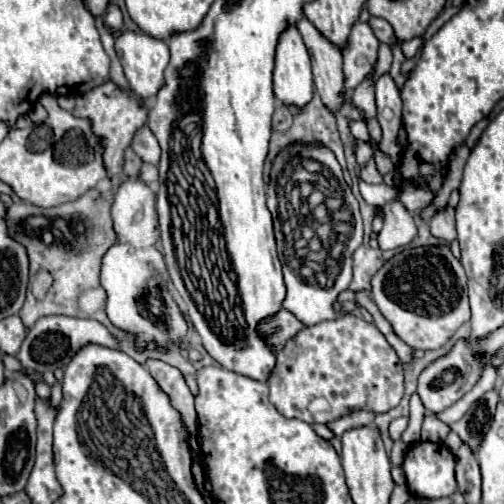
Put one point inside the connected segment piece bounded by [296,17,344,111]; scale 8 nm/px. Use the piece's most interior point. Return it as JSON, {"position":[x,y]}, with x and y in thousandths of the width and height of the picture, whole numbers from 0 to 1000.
{"position":[647,119]}

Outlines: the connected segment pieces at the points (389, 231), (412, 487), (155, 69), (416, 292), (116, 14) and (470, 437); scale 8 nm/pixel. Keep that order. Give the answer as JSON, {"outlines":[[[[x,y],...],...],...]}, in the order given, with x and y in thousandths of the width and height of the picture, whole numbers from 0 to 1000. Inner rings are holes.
{"outlines":[[[[790,395],[762,407],[762,450],[750,462],[754,494],[786,494],[810,486],[825,470],[825,435]]],[[[833,875],[802,907],[802,942],[810,974],[821,986],[893,986],[909,962],[901,950],[905,911],[881,879]]],[[[246,58],[230,73],[226,97],[230,97],[230,109],[234,109],[242,133],[246,133],[246,149],[254,157],[258,173],[286,196],[298,196],[302,188],[310,188],[313,177],[325,169],[325,137],[337,121],[337,101],[333,101],[329,81],[298,73],[290,65],[266,65],[266,62]]],[[[889,486],[810,490],[794,502],[786,502],[742,546],[738,593],[750,605],[754,621],[778,641],[782,661],[817,692],[869,692],[869,688],[877,688],[905,661],[905,653],[933,633],[925,542],[921,542],[917,522],[897,506]]],[[[218,10],[206,26],[206,46],[218,62],[238,62],[242,58],[242,26],[230,10]]],[[[968,776],[964,784],[956,784],[929,815],[925,823],[897,839],[893,851],[901,859],[913,863],[913,871],[937,891],[944,895],[952,875],[960,871],[960,859],[972,851],[972,839],[976,839],[976,827],[980,827],[980,815],[984,815],[984,796],[988,796],[988,784],[980,776]]]]}

